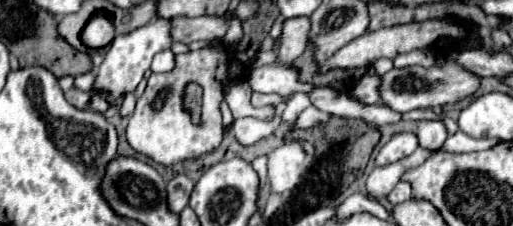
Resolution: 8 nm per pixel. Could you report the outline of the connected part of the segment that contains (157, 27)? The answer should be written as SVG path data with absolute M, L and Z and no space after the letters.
M155 18L147 26L141 26L139 30L135 30L135 32L131 32L127 36L117 36L109 46L109 50L107 50L107 54L103 58L103 64L99 66L99 72L97 72L95 82L93 82L93 90L95 92L105 92L107 102L115 102L121 96L127 96L127 94L135 92L137 84L143 80L143 74L151 66L151 58L157 52L171 46L169 24L171 24L169 20Z

